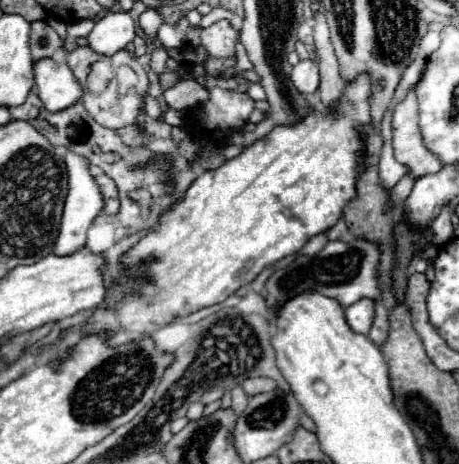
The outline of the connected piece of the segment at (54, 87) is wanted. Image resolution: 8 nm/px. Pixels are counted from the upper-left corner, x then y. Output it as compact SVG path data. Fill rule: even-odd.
M40 59L34 63L34 81L38 85L40 101L52 113L72 107L84 95L84 89L74 79L70 67L66 67L66 63L56 63L54 59Z

